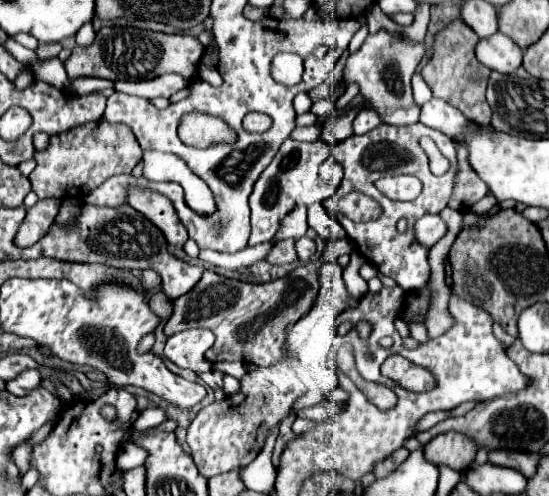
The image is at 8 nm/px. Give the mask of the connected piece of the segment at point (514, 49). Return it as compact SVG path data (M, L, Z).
M502 33L480 39L476 45L476 57L480 63L500 73L514 73L522 65L522 49Z

